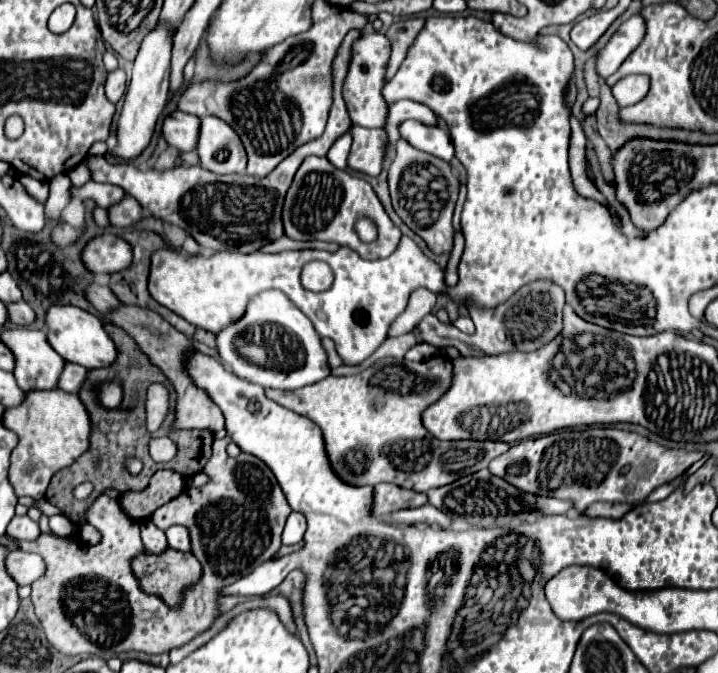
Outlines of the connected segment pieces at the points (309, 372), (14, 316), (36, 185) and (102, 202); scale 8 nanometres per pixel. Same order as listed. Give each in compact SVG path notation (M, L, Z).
M279 290L257 294L247 314L217 334L221 360L243 380L263 388L297 390L329 376L329 364L311 320Z
M27 302L7 304L7 312L9 312L9 320L17 326L29 326L35 322L35 312L29 308Z
M21 176L21 184L27 188L27 194L31 194L35 200L39 200L39 202L45 202L47 200L47 194L49 194L47 182L39 182L35 178Z
M89 180L85 186L81 188L71 188L71 198L77 198L77 200L87 200L87 198L93 198L97 202L97 206L101 208L111 208L111 204L115 204L117 200L125 198L125 192L123 188L119 186L113 186L113 184L97 184L93 180Z

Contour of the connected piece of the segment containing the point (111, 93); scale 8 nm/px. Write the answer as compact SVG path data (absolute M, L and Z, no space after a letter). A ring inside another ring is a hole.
M121 68L109 72L107 84L105 84L105 96L107 96L107 100L113 102L113 104L117 104L121 100L121 96L125 94L125 88L127 88L127 84L125 84L125 72Z

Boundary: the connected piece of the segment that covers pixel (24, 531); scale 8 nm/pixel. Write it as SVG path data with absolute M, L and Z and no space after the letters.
M15 516L7 526L7 534L17 540L37 540L41 536L39 524L33 522L29 516Z

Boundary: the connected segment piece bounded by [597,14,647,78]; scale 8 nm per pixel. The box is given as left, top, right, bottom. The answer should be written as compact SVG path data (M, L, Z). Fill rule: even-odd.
M633 14L627 22L623 22L619 30L611 36L607 46L599 52L597 72L603 78L609 78L623 64L623 60L641 44L645 30L647 24L641 18L641 14Z

